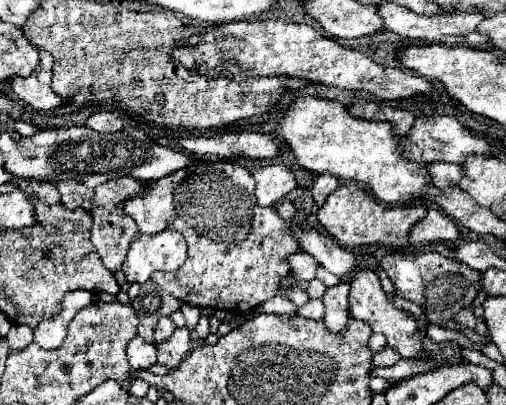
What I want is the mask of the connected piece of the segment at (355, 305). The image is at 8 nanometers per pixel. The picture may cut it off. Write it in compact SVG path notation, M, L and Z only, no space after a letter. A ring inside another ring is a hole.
M356 269L352 273L350 295L348 295L348 315L352 319L366 321L374 333L382 333L386 337L388 345L392 349L396 349L402 357L420 357L420 355L424 355L424 349L422 349L422 339L424 337L418 335L416 321L410 317L408 311L400 311L390 303L390 299L386 297L386 293L380 287L378 275L372 269Z

